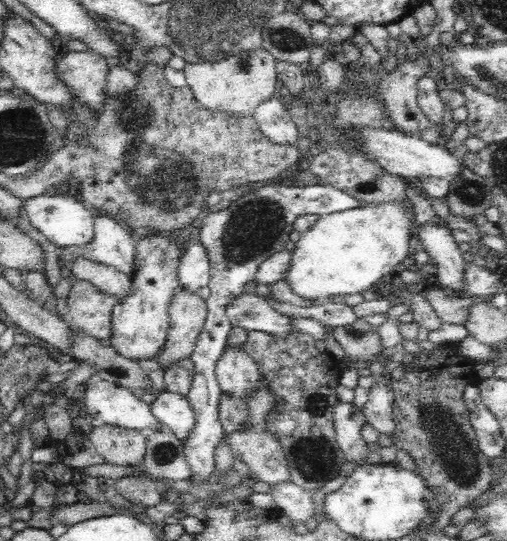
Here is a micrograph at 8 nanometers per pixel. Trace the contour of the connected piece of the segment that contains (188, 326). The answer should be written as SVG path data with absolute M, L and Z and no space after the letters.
M179 288L169 306L169 333L151 366L168 370L174 363L190 358L208 315L206 301L197 293Z

